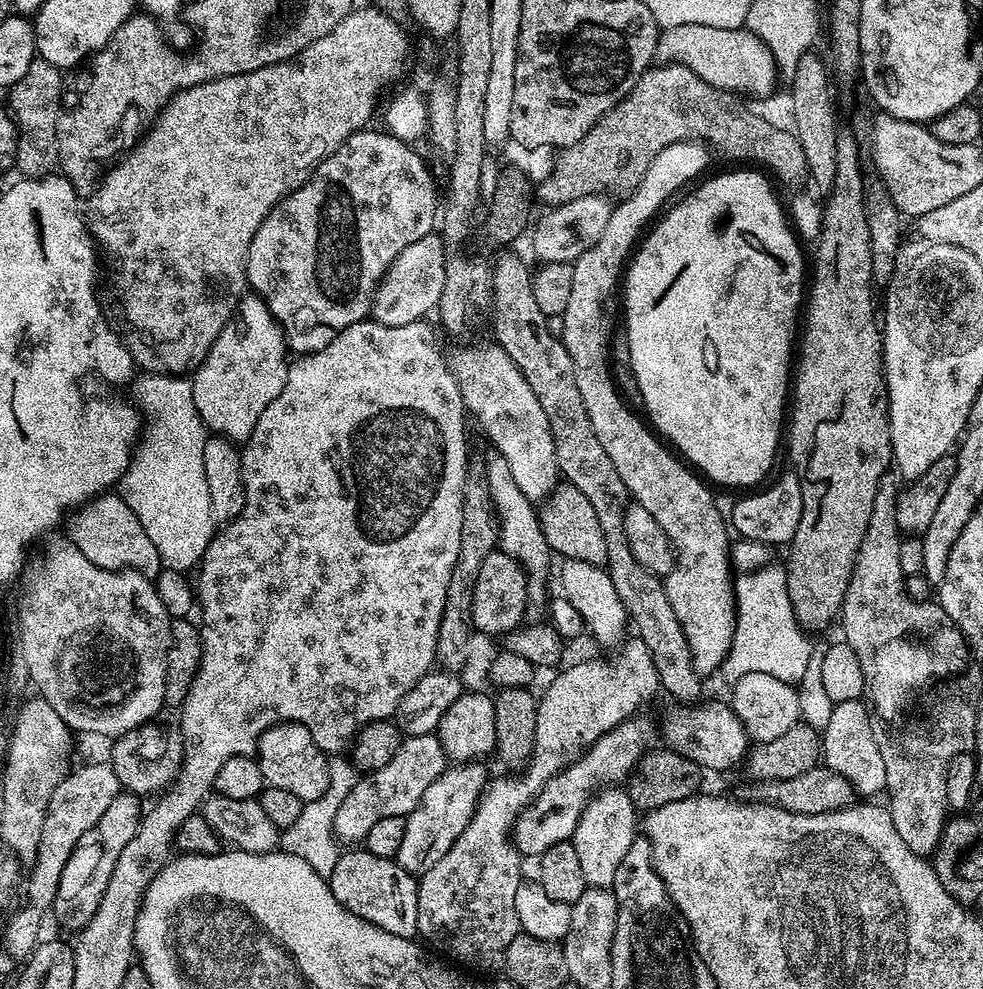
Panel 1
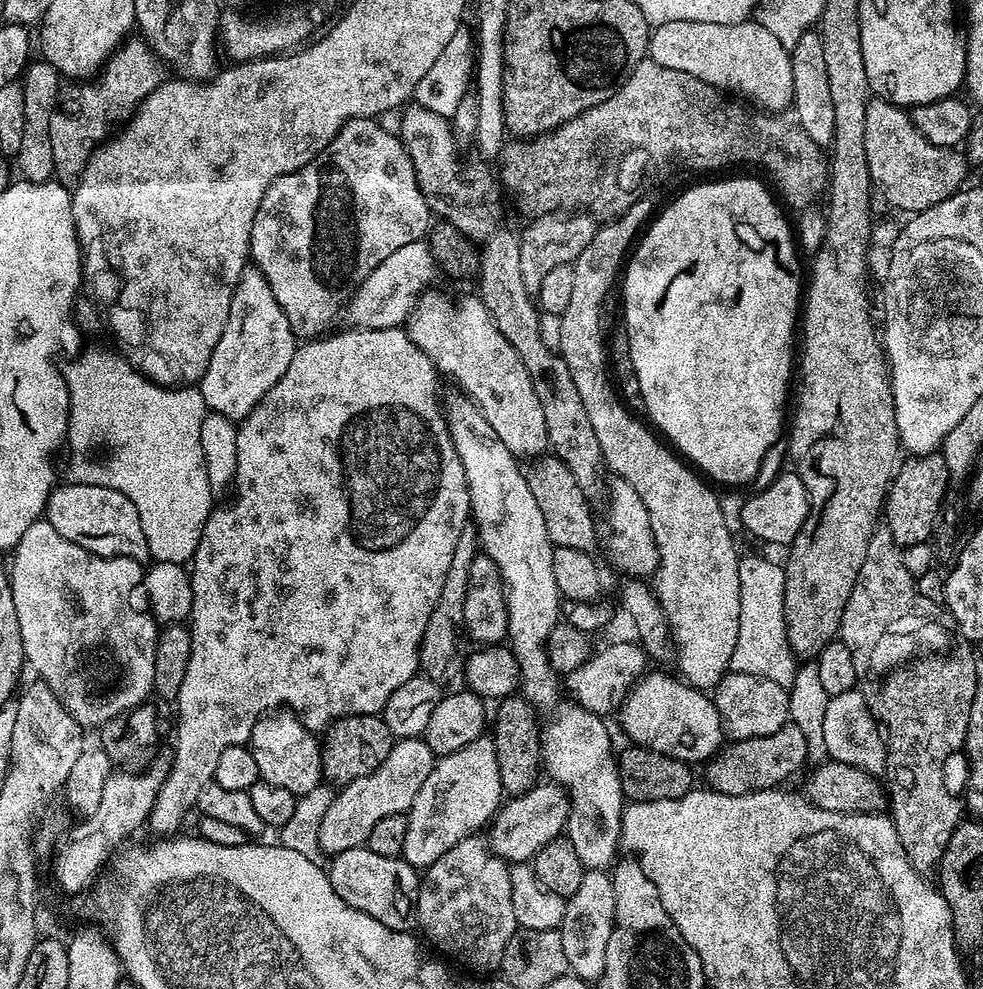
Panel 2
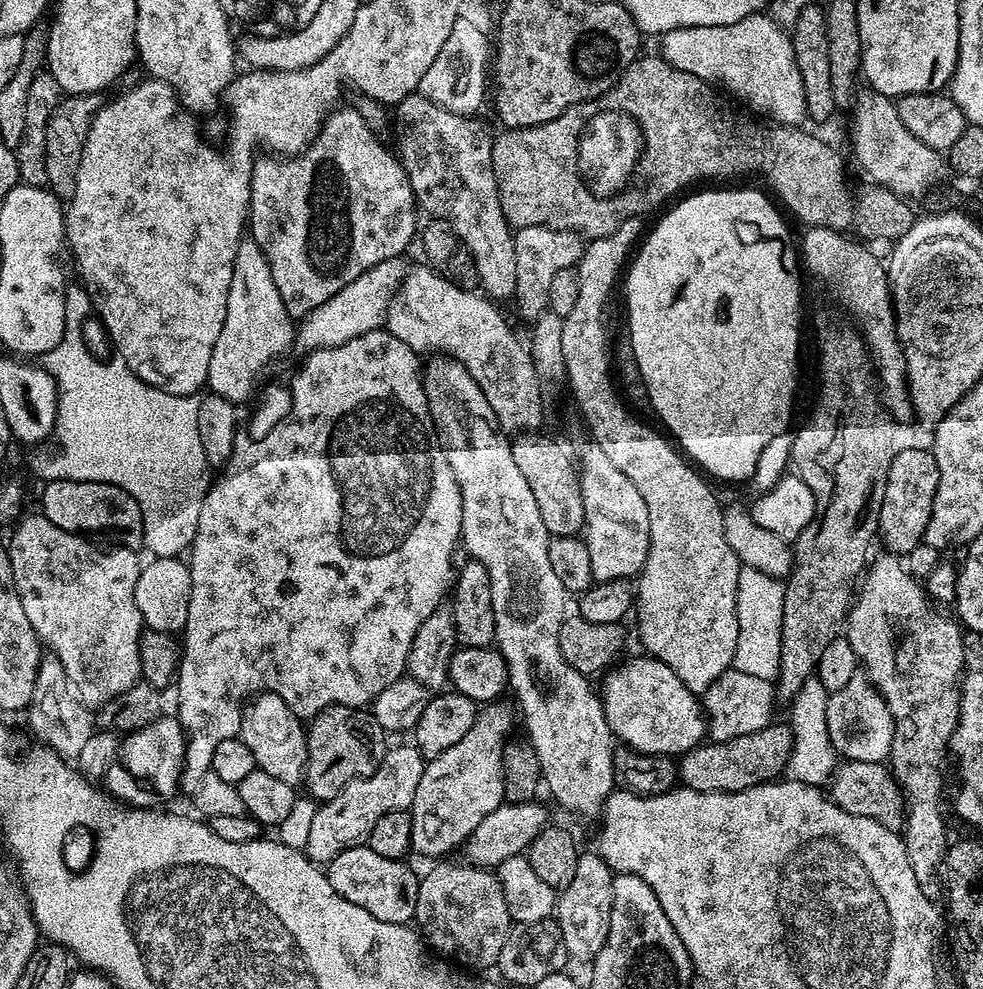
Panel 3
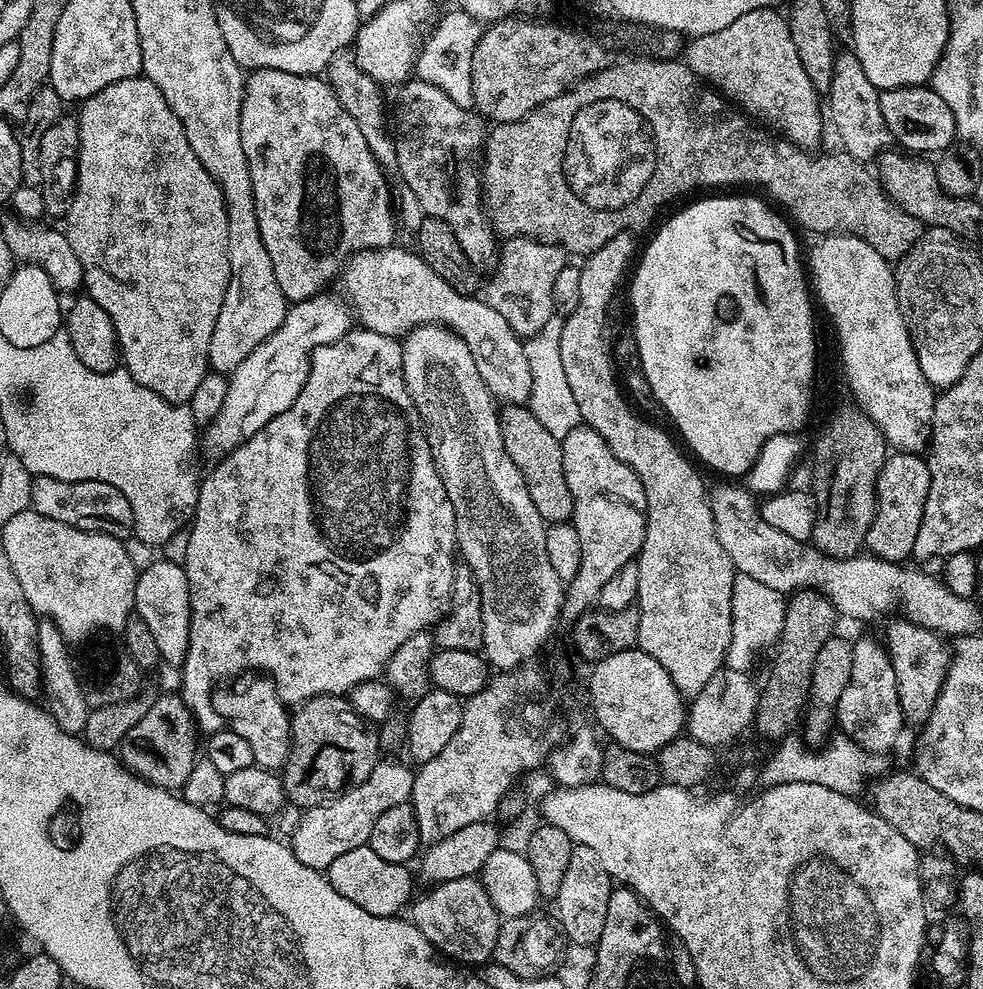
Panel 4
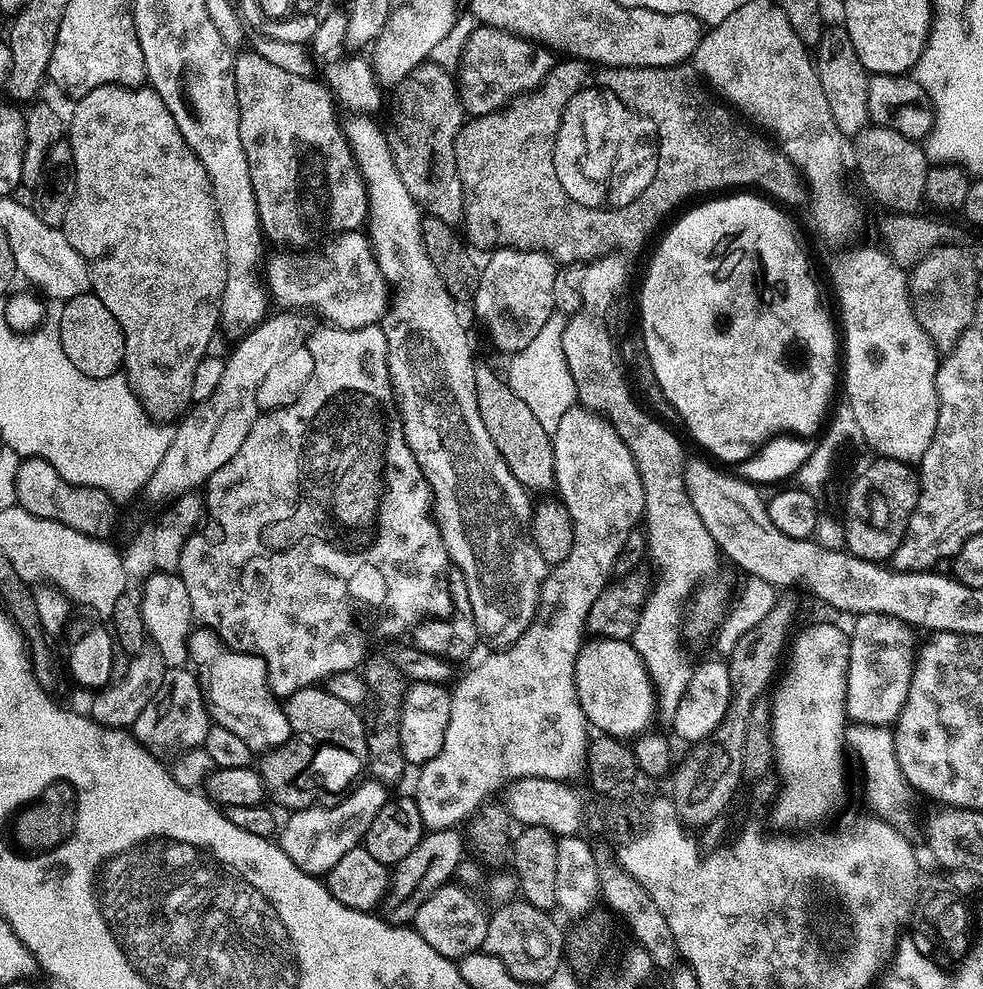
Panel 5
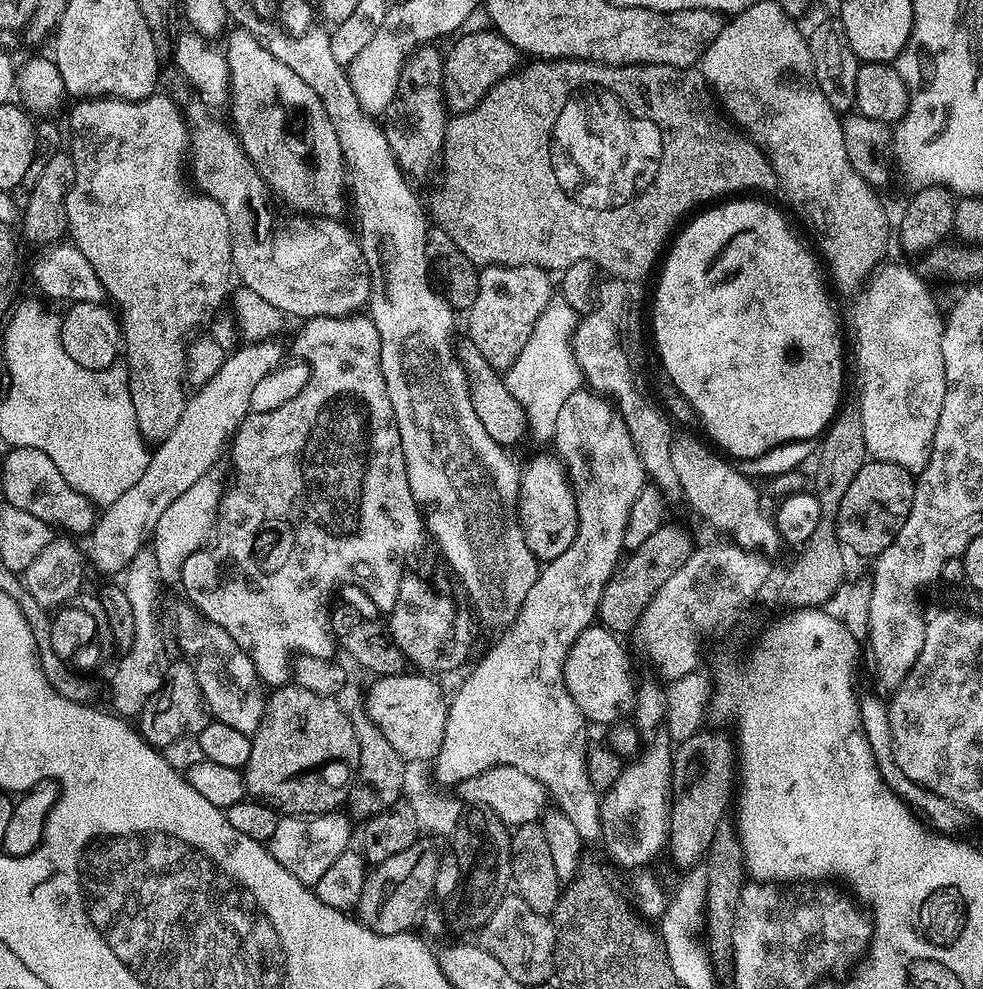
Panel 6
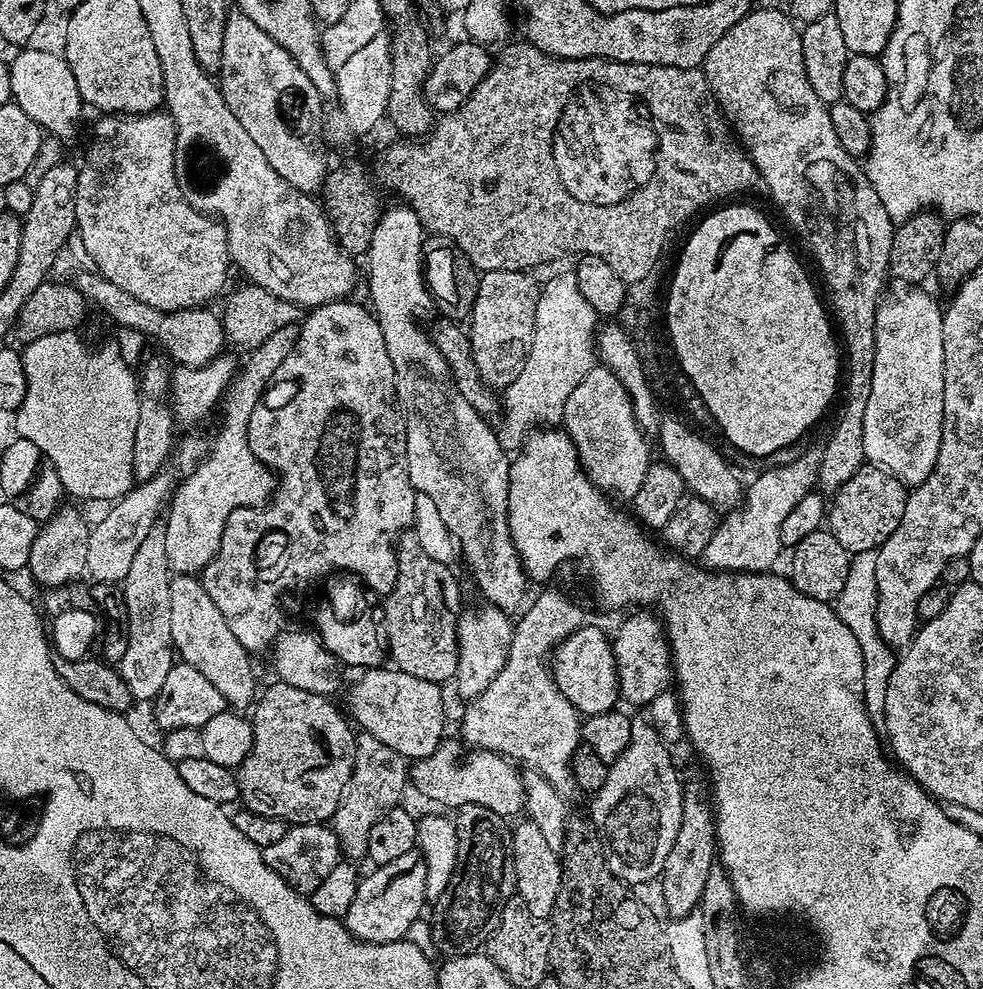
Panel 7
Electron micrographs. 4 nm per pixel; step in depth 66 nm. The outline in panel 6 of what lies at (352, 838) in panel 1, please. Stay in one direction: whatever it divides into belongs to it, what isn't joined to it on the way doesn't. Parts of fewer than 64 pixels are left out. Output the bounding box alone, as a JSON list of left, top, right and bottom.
[266,811,352,886]

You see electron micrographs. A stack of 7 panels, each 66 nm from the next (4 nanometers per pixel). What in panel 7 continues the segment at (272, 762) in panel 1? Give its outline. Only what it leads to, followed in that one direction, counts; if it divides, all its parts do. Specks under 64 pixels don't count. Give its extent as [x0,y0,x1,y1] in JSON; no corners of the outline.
[168,575,257,709]

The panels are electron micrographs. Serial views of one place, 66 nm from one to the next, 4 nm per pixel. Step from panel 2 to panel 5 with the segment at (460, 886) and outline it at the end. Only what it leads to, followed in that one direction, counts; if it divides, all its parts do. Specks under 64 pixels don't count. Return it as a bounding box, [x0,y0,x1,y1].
[414,882,489,962]

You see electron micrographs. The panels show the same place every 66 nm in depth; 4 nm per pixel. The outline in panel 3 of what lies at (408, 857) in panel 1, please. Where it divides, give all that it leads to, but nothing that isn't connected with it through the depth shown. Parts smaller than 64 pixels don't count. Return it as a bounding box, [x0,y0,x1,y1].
[410,711,509,858]

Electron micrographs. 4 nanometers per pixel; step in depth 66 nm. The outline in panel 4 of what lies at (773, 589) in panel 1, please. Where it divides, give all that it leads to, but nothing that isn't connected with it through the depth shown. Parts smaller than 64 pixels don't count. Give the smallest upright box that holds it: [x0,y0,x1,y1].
[724,572,785,672]

